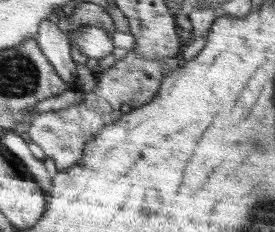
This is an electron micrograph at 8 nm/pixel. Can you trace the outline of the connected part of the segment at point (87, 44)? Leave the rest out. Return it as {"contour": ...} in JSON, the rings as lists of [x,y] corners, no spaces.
{"contour":[[[85,25],[83,29],[74,28],[68,32],[70,45],[76,44],[86,56],[102,59],[112,53],[114,45],[106,31],[100,31],[99,26]]]}

